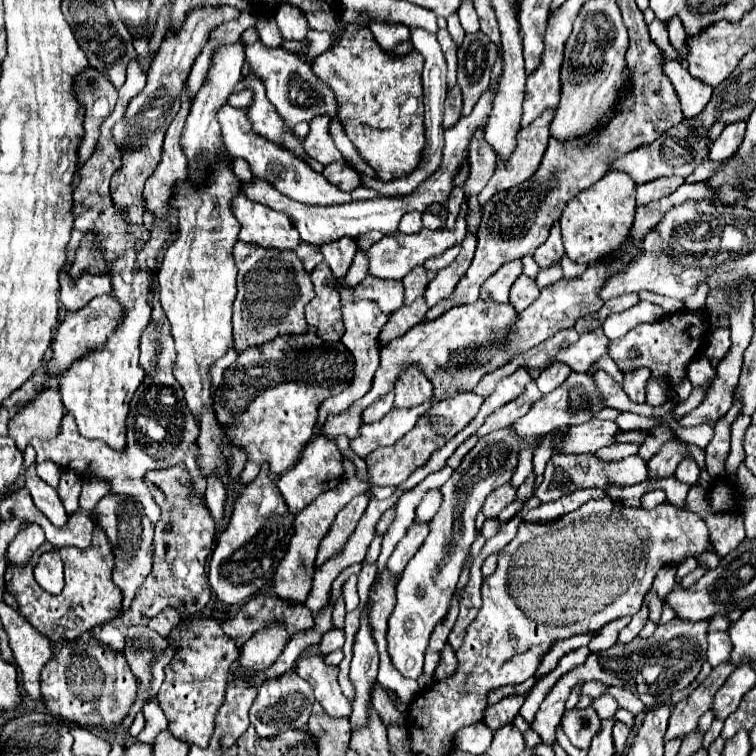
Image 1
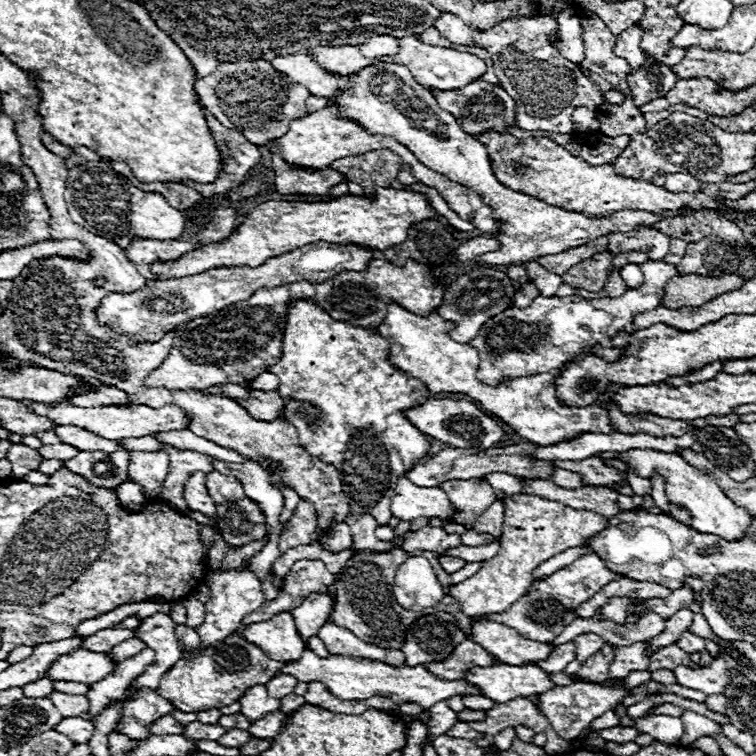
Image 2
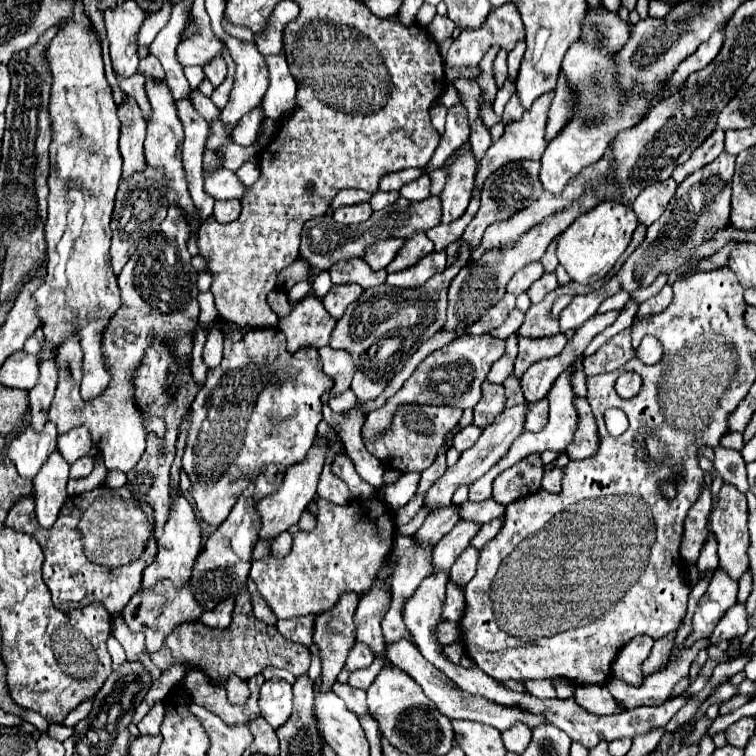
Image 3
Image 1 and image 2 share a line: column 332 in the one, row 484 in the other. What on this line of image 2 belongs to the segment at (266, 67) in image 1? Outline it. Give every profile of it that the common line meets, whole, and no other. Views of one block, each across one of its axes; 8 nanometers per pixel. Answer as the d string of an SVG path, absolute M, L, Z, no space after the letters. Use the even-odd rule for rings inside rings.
M120 448L112 454L78 452L74 458L64 460L64 466L88 478L88 482L94 482L96 486L116 488L118 484L128 480L128 462L130 462L130 452Z

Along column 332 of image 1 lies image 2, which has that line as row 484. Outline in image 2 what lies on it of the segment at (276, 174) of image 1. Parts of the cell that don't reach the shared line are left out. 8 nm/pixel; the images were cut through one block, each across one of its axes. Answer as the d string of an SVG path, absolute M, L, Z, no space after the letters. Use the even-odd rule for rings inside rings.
M194 472L188 478L188 484L184 488L186 488L184 490L184 500L188 502L188 506L192 510L202 512L204 516L208 516L216 522L218 520L216 518L216 504L212 502L212 498L206 492L206 474L204 472Z

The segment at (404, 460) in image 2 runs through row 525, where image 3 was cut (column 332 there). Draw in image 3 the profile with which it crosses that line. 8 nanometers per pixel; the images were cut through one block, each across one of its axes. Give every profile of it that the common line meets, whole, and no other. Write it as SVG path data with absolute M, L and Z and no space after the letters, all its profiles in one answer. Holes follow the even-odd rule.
M250 328L242 340L242 344L230 344L230 340L224 340L224 358L222 364L214 370L208 370L208 380L202 386L202 390L196 394L194 402L192 402L192 426L190 426L190 436L188 436L188 444L184 450L184 458L182 458L182 468L190 474L192 480L192 496L194 496L194 504L200 512L200 518L212 526L218 526L226 520L226 516L230 514L232 506L236 504L238 496L242 494L242 490L248 486L250 482L256 482L256 500L276 492L276 486L280 486L280 480L284 478L284 468L288 468L288 464L296 464L296 460L300 460L300 456L304 456L304 452L308 452L308 448L312 446L312 440L316 440L316 426L322 420L322 394L328 392L334 386L334 380L330 376L324 374L322 370L322 360L316 348L302 348L294 354L290 354L286 350L286 344L280 336L278 328Z

